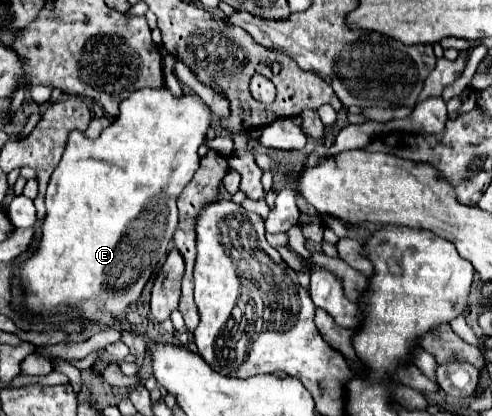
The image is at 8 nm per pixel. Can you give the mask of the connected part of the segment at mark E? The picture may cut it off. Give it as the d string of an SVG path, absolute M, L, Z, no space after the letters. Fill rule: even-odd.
M164 87L164 89L140 89L134 91L128 99L124 99L120 103L120 115L118 119L102 131L102 135L98 139L88 139L84 133L80 131L72 131L68 137L68 145L66 151L62 155L62 161L58 163L58 167L54 169L50 183L48 183L48 191L46 191L46 219L42 221L42 239L38 243L38 249L21 262L18 273L24 274L23 285L25 291L34 293L38 297L38 305L36 311L44 317L52 317L52 315L64 315L68 319L82 319L84 323L94 323L94 325L104 325L104 327L118 327L120 321L124 319L128 307L138 301L138 297L142 295L144 285L148 283L148 279L152 277L152 271L156 269L158 261L162 257L166 257L166 253L172 247L172 237L174 231L178 229L178 207L176 207L176 199L182 193L182 189L186 187L186 183L192 179L192 175L196 173L198 165L200 165L200 157L198 157L198 147L202 145L204 137L206 137L206 129L210 125L210 111L206 109L206 103L202 103L198 97L192 95L184 95L182 99L174 99L172 93Z

